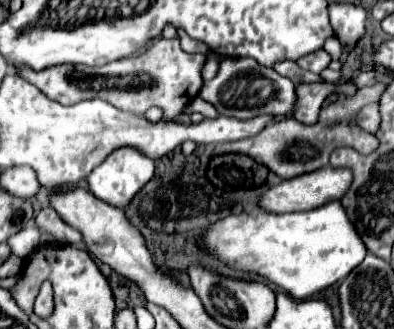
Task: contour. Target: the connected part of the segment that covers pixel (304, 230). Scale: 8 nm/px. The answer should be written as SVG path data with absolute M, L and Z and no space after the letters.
M328 202L320 208L308 212L292 212L292 214L272 214L266 210L254 210L250 214L228 216L216 224L212 224L204 232L204 246L224 262L232 262L234 268L256 272L262 278L268 278L278 288L282 288L292 298L304 300L312 294L332 286L334 282L344 280L350 270L354 270L364 256L368 254L356 226L348 220L348 214L340 202Z

